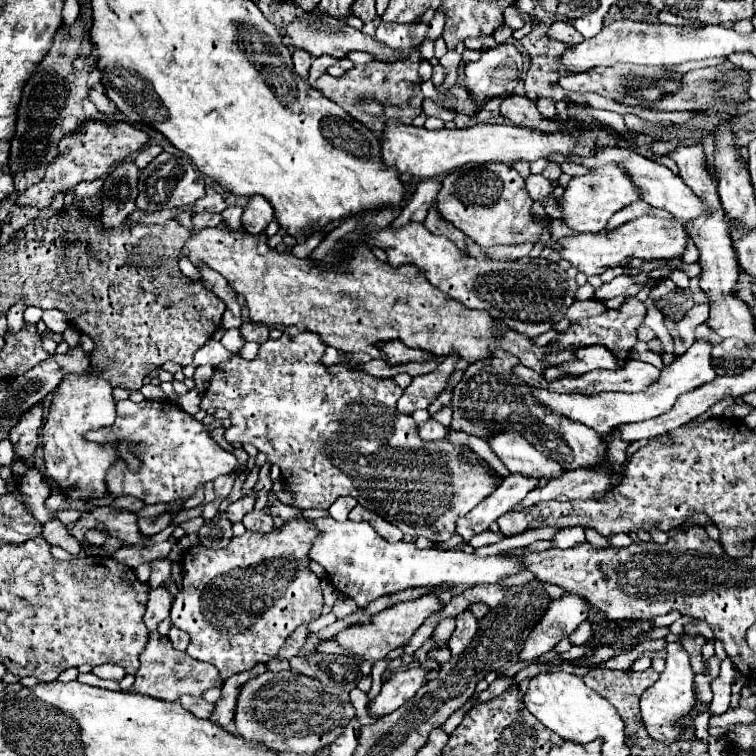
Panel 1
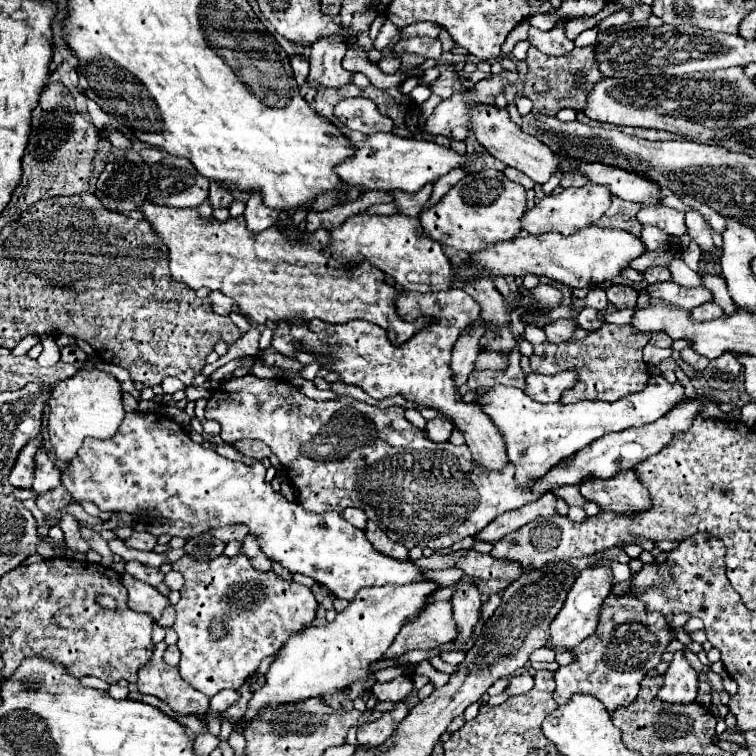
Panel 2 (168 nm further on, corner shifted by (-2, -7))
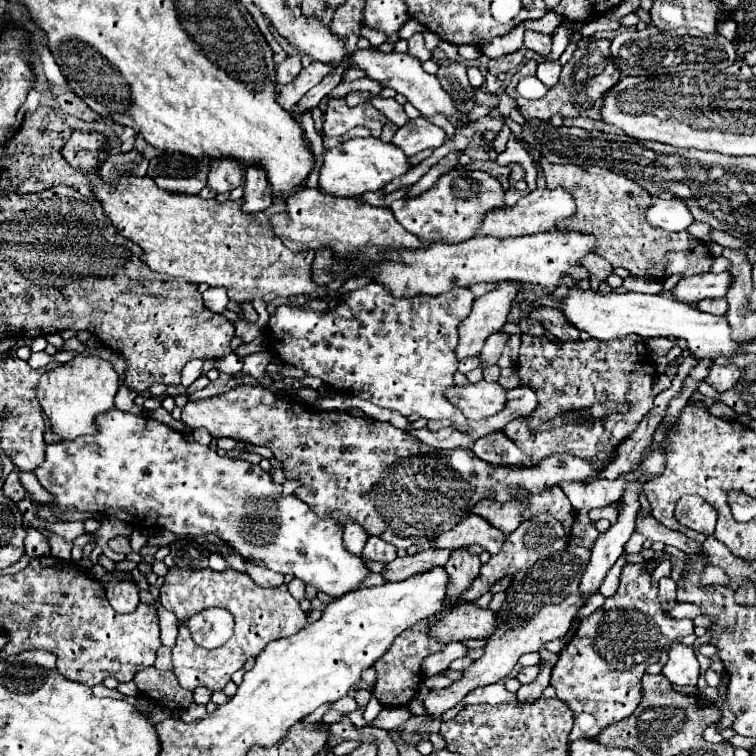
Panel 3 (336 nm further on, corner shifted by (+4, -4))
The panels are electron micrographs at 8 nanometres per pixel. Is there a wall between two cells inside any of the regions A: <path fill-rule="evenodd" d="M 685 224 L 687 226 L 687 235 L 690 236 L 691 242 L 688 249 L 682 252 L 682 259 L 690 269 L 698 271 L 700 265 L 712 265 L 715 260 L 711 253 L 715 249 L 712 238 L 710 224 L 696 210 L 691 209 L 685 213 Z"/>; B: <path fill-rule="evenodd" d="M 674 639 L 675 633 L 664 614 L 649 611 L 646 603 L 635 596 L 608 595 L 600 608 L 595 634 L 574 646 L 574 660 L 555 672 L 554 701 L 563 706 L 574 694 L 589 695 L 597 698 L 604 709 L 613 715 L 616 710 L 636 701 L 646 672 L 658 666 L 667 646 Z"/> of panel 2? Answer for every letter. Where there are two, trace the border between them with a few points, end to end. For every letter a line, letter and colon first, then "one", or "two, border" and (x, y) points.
A: two, border (692, 241), (701, 250), (698, 260), (699, 265)
B: one

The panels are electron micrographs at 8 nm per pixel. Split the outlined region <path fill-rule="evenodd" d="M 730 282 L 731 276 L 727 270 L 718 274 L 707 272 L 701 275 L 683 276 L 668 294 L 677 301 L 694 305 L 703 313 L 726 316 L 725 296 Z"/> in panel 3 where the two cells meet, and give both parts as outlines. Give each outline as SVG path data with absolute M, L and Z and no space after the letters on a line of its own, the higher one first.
M728 271L718 274L711 272L701 275L683 276L668 292L673 299L689 305L708 298L725 298L730 287L731 276Z
M708 298L702 299L696 303L695 308L703 313L711 313L711 315L725 315L727 313L727 302L725 298Z

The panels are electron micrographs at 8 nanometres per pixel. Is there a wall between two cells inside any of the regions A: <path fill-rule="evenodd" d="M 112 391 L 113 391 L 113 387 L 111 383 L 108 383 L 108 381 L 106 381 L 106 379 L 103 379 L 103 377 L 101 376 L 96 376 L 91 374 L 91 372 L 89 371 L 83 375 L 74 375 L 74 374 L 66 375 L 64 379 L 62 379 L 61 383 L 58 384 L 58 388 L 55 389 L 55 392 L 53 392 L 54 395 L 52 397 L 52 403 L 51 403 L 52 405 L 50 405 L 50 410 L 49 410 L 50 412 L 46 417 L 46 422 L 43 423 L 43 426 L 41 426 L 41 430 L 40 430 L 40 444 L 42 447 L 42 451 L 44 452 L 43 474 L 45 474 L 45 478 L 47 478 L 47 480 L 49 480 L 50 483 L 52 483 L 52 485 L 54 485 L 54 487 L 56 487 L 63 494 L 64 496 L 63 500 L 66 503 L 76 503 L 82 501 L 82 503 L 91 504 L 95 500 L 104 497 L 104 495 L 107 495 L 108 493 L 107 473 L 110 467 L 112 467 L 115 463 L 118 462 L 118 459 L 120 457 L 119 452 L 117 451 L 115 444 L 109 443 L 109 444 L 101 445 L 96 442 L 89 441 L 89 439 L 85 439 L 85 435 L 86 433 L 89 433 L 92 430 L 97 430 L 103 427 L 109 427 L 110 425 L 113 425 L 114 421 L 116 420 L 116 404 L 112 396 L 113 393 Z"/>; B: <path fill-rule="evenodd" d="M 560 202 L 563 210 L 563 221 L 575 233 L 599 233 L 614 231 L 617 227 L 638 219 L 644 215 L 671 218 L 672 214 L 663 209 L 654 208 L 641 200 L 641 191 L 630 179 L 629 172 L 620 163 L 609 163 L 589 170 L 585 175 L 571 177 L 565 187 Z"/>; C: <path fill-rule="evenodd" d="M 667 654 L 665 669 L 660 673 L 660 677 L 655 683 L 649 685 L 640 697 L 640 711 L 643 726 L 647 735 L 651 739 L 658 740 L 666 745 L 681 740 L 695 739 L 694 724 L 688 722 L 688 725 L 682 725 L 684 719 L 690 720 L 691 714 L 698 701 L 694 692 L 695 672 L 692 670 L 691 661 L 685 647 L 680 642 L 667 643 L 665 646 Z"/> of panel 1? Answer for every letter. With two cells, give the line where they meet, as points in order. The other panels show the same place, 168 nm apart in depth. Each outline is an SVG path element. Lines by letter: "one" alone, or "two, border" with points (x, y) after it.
A: one
B: two, border (640, 199), (635, 199), (620, 209), (606, 223), (605, 230)
C: one

